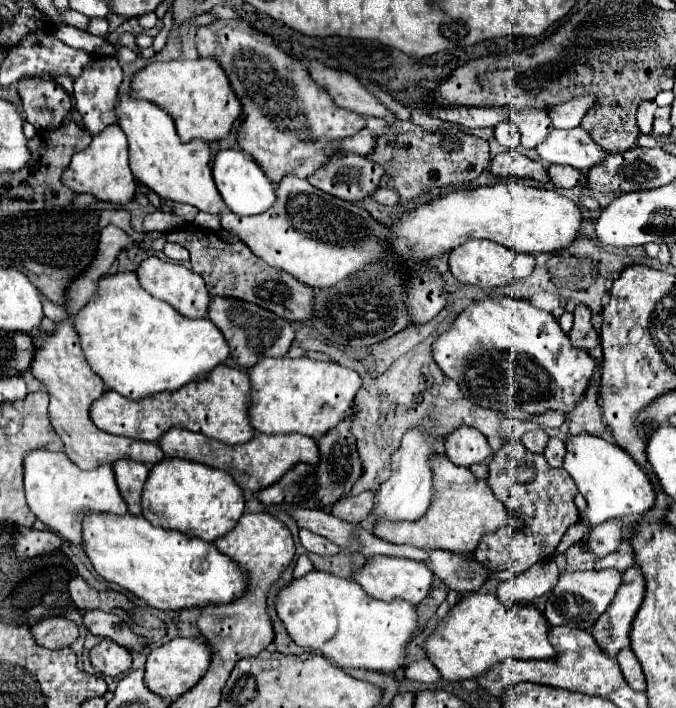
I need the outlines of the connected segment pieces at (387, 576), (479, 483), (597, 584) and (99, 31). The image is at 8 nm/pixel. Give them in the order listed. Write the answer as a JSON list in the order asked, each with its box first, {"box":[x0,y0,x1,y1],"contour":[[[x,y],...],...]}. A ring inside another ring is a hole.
[{"box":[354,556,432,606],"contour":[[[374,556],[368,560],[368,564],[354,574],[354,580],[364,588],[366,594],[370,594],[376,600],[392,602],[394,598],[402,598],[412,602],[414,606],[420,604],[432,586],[432,572],[426,568],[424,562],[406,560],[406,558],[392,558],[392,556]]]},{"box":[374,456,524,554],"contour":[[[436,456],[434,470],[434,498],[420,522],[378,522],[374,534],[392,544],[410,544],[424,550],[440,548],[454,554],[472,554],[484,534],[492,534],[502,526],[524,528],[520,518],[512,516],[506,506],[492,494],[486,480],[478,480],[464,466],[452,464],[446,456]]]},{"box":[544,570,620,630],"contour":[[[576,570],[576,572],[562,572],[558,584],[552,588],[546,600],[544,614],[552,626],[576,626],[580,630],[592,630],[596,618],[604,614],[604,610],[612,604],[616,590],[620,588],[620,570]]]},{"box":[86,18,108,36],"contour":[[[90,18],[90,24],[86,30],[94,36],[106,36],[108,34],[108,20],[106,18]]]}]

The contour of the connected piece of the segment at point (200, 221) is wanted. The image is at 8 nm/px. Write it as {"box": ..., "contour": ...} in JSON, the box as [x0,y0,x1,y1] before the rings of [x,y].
{"box":[194,211,221,230],"contour":[[[199,211],[194,224],[204,230],[219,230],[221,228],[220,216]]]}

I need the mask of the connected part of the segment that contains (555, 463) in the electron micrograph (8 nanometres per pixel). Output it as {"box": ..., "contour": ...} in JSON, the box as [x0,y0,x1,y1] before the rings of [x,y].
{"box":[544,438,564,468],"contour":[[[550,438],[548,440],[548,446],[544,450],[544,458],[548,460],[548,464],[552,468],[562,468],[562,460],[564,460],[564,440]]]}

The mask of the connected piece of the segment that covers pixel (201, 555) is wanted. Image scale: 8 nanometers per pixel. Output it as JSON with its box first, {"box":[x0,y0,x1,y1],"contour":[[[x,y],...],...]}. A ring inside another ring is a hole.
{"box":[84,514,248,610],"contour":[[[88,514],[84,518],[84,544],[86,556],[104,580],[122,586],[158,610],[228,604],[248,588],[248,572],[220,554],[214,544],[152,526],[142,516]]]}

